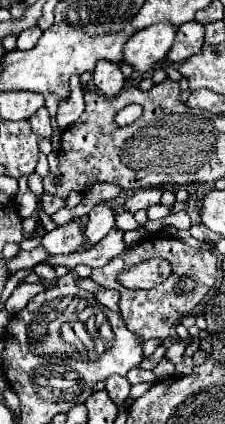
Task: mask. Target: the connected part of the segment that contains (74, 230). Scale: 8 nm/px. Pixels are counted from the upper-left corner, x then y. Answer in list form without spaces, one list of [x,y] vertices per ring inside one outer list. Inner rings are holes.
[[[71,220],[51,232],[47,232],[41,240],[41,246],[45,246],[45,250],[51,256],[57,254],[71,254],[81,250],[81,246],[85,244],[85,236],[83,236],[83,226],[77,220]]]

